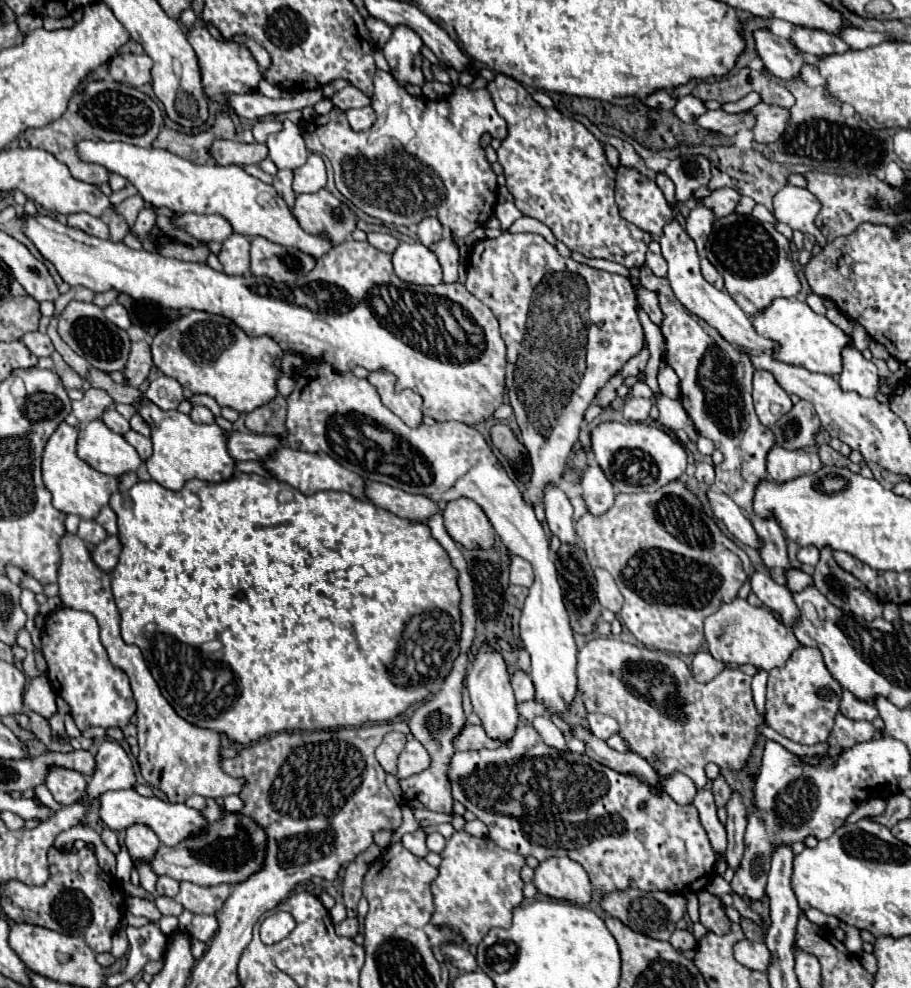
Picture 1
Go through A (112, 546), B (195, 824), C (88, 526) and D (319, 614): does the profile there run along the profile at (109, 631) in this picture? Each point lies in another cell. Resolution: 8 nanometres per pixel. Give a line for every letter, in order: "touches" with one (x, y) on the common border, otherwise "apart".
A: touches (96, 563)
B: touches (172, 801)
C: touches (82, 539)
D: touches (149, 668)

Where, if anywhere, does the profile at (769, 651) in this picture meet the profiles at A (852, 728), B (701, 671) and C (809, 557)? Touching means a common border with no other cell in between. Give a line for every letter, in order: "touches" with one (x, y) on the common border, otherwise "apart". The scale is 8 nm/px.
A: apart
B: touches (714, 657)
C: apart

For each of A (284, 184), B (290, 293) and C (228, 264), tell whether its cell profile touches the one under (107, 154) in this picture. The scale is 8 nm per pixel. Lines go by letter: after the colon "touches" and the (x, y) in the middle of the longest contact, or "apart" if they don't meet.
A: touches (280, 195)
B: touches (326, 253)
C: touches (242, 234)

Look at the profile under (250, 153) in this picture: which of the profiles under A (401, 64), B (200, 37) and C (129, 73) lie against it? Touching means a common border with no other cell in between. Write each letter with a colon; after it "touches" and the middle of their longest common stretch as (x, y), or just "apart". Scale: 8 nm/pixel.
A: apart
B: apart
C: apart

